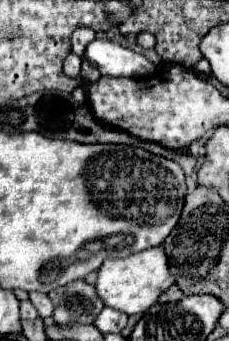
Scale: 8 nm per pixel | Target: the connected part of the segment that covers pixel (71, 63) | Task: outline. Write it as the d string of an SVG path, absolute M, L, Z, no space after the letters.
M70 53L70 55L66 57L66 61L64 61L64 73L66 73L68 77L78 77L78 75L80 75L80 63L82 63L82 59L80 59L78 55Z

